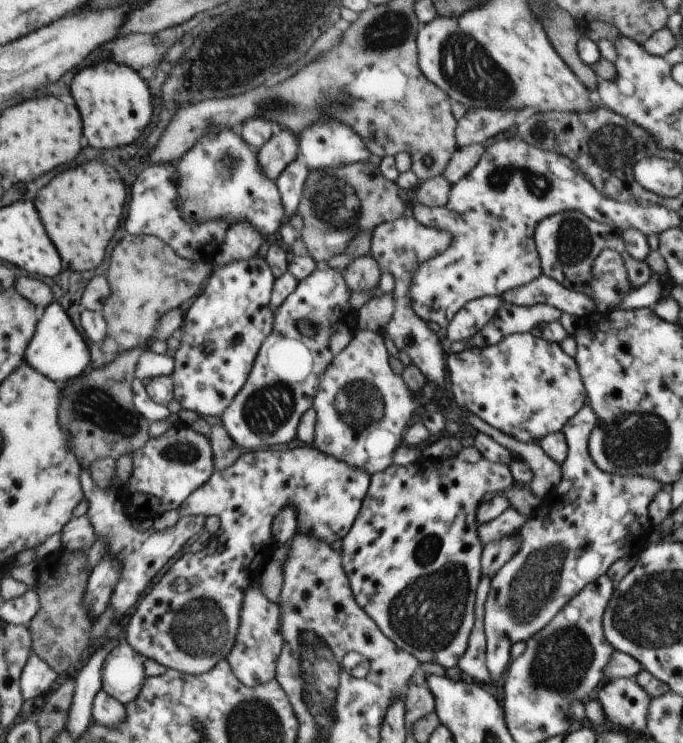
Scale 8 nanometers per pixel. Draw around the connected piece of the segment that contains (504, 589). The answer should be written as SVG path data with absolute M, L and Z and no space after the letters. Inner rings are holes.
M585 404L585 410L560 430L566 443L566 458L560 465L560 482L552 490L553 498L548 498L547 518L545 520L527 520L518 531L516 540L518 550L513 557L497 570L492 577L486 600L484 601L484 653L485 667L490 682L498 679L510 664L510 645L528 640L532 634L540 632L555 615L586 585L606 575L613 562L619 558L637 556L643 550L643 542L650 536L652 527L648 520L647 504L653 502L655 495L663 490L663 484L649 475L619 477L601 471L592 462L588 454L588 437L596 427L597 420L593 412ZM559 500L559 508L555 502Z

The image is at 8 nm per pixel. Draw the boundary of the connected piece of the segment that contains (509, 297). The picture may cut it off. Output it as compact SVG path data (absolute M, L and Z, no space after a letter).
M542 274L529 285L503 293L501 298L504 303L520 305L521 307L544 303L553 306L561 314L566 313L575 316L579 321L595 309L589 296L577 292L573 293L555 282L552 277Z

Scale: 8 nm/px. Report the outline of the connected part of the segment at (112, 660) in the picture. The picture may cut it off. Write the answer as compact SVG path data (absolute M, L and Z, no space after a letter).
M125 639L118 640L118 644L105 656L102 671L105 693L123 706L131 703L139 694L146 678L144 660Z

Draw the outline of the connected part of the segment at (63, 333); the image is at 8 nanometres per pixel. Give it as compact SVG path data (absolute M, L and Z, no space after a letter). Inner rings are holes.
M57 301L44 310L43 317L38 323L36 334L26 354L26 363L41 374L59 384L69 384L77 378L83 377L91 365L91 350L85 338L75 330L68 312Z

